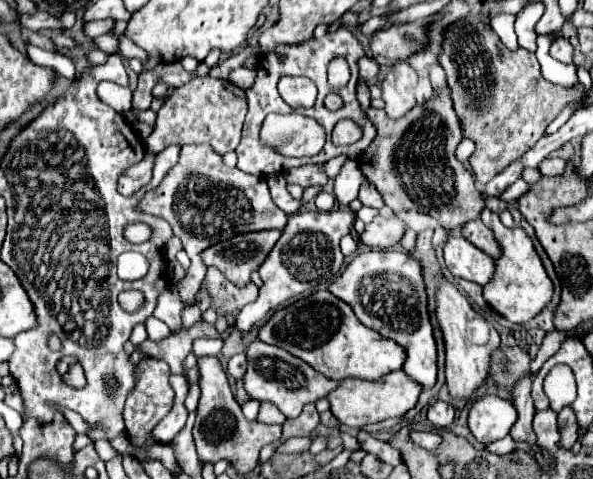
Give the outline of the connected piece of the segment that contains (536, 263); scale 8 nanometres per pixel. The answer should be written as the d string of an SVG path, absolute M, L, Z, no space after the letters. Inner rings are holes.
M490 209L482 211L482 223L486 227L490 227L490 231L494 233L500 249L502 249L502 257L496 259L496 271L494 277L490 279L490 283L484 285L484 299L488 301L488 305L498 311L502 317L506 317L512 323L526 323L530 321L552 297L552 281L546 275L546 269L538 257L538 253L534 251L534 245L530 241L530 237L524 233L524 229L520 227L504 227L498 219L496 213L492 213Z

